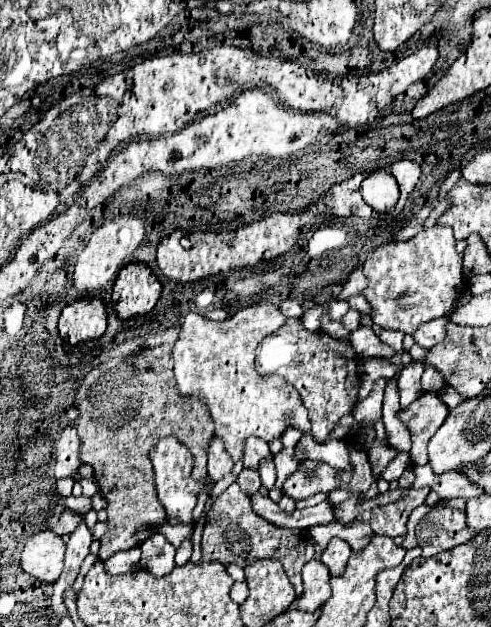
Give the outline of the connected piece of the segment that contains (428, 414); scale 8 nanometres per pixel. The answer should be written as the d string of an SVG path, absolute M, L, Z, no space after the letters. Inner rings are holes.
M423 393L415 403L411 403L409 409L399 413L411 431L411 461L415 465L425 465L429 461L427 443L433 437L433 431L441 427L447 413L447 405L435 393Z

